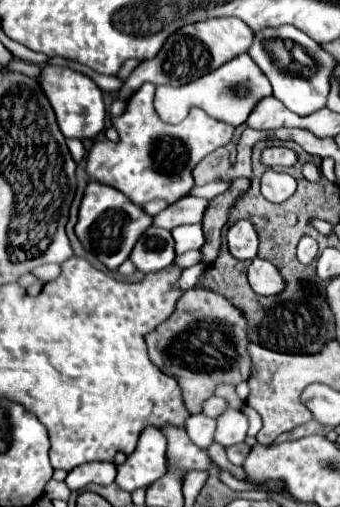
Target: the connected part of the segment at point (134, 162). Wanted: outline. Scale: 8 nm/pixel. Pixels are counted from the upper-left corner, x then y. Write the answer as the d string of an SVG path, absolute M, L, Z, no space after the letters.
M144 83L128 99L124 115L114 117L112 121L120 133L120 141L96 141L88 153L86 165L86 171L94 181L116 187L136 205L144 205L152 199L166 199L168 203L174 203L188 195L194 187L194 165L198 165L214 149L228 145L234 133L232 125L212 119L198 107L192 107L188 117L178 125L164 123L154 111L154 91L156 87L152 83Z

